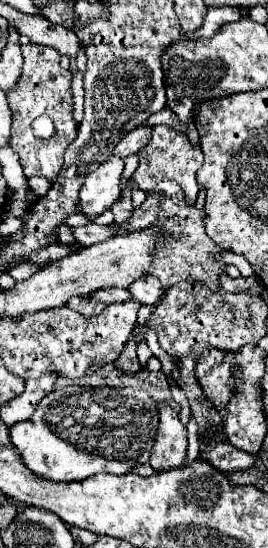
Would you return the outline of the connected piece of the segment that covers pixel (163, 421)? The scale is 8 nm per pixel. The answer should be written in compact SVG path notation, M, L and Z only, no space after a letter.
M165 402L159 404L159 432L155 438L151 468L171 470L187 466L187 430L179 422L179 414Z

